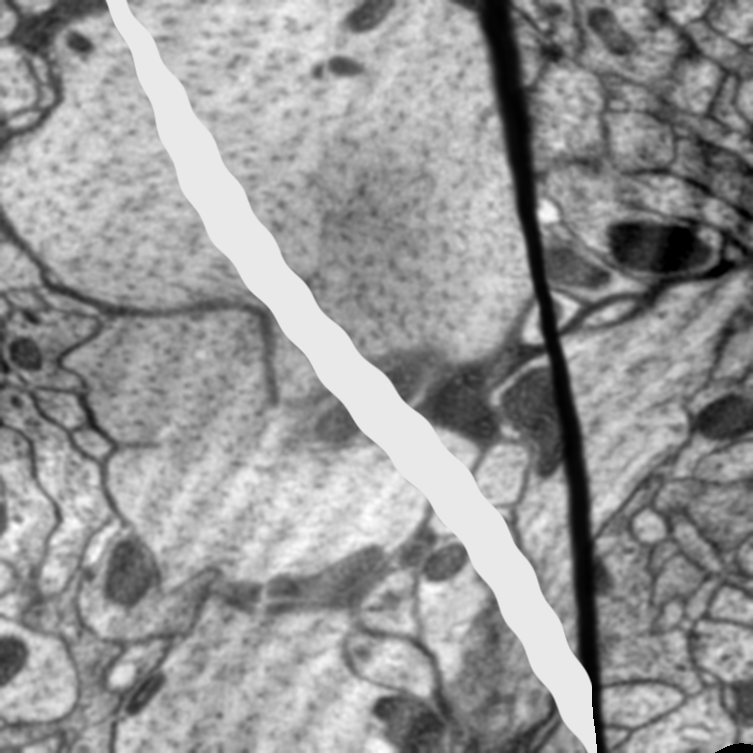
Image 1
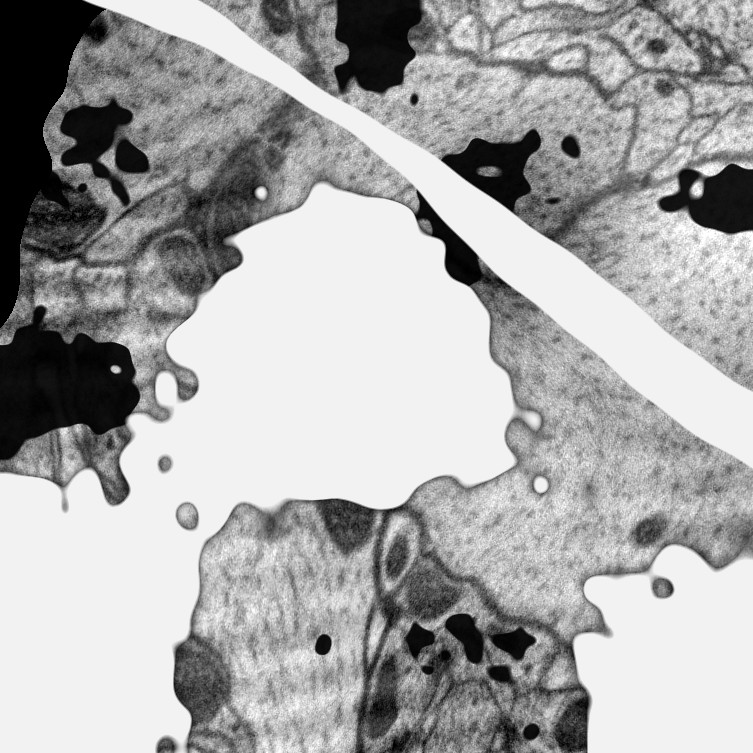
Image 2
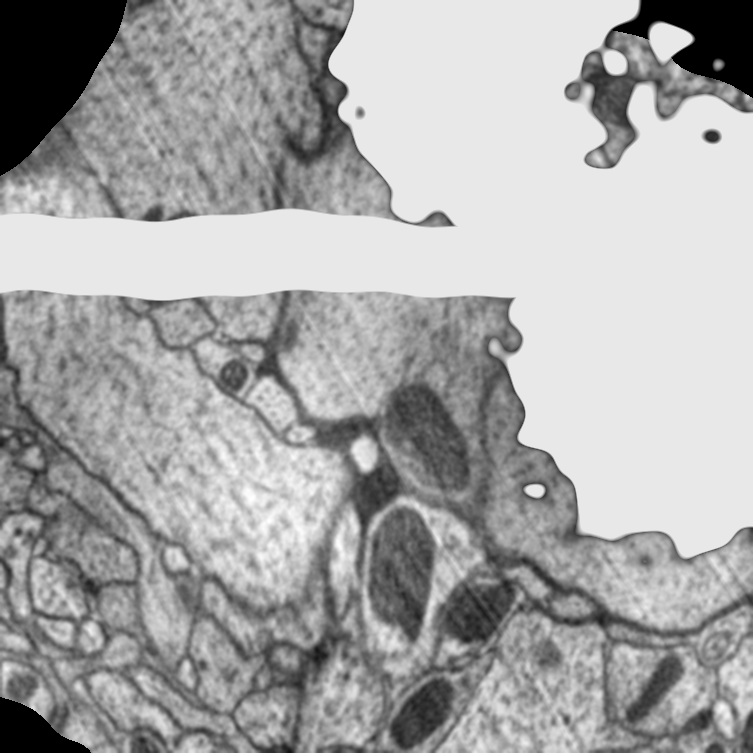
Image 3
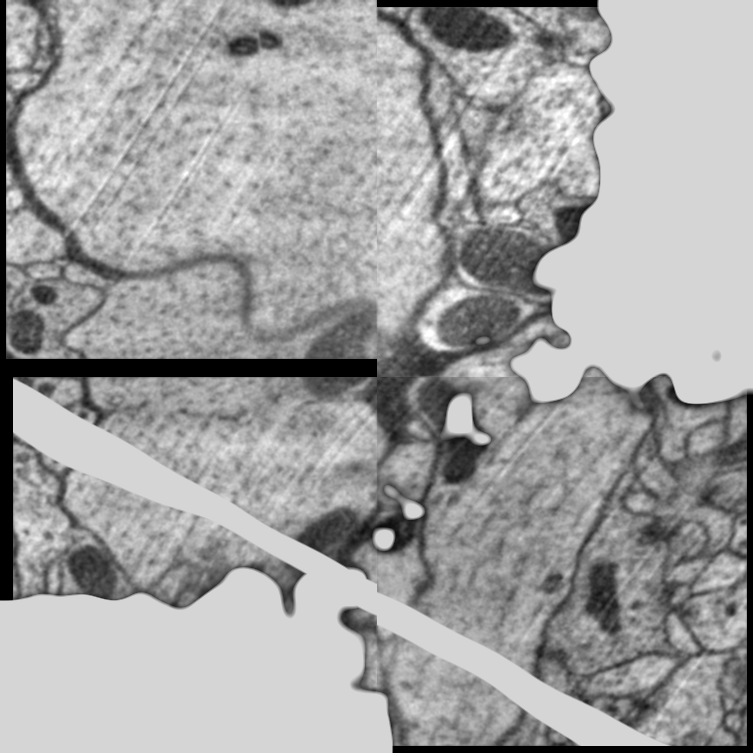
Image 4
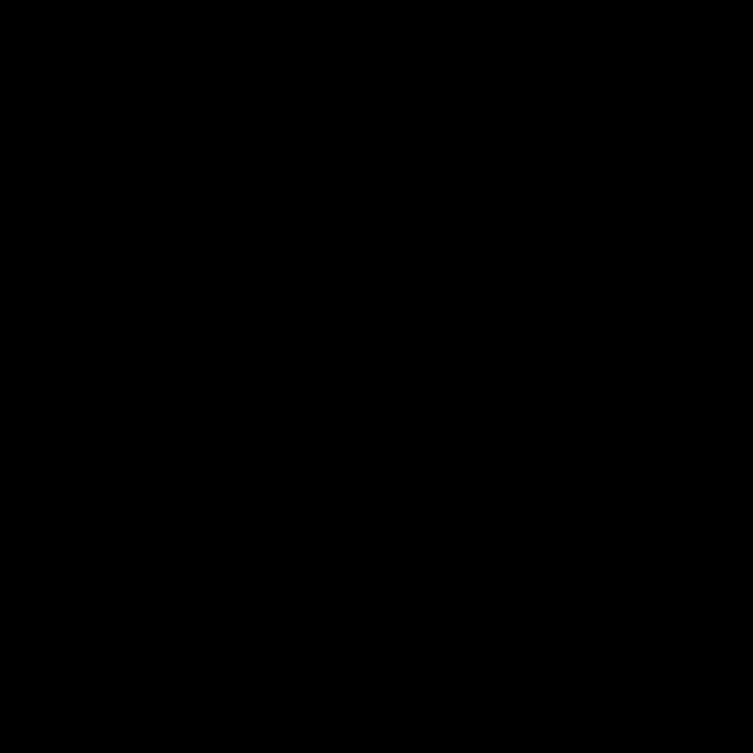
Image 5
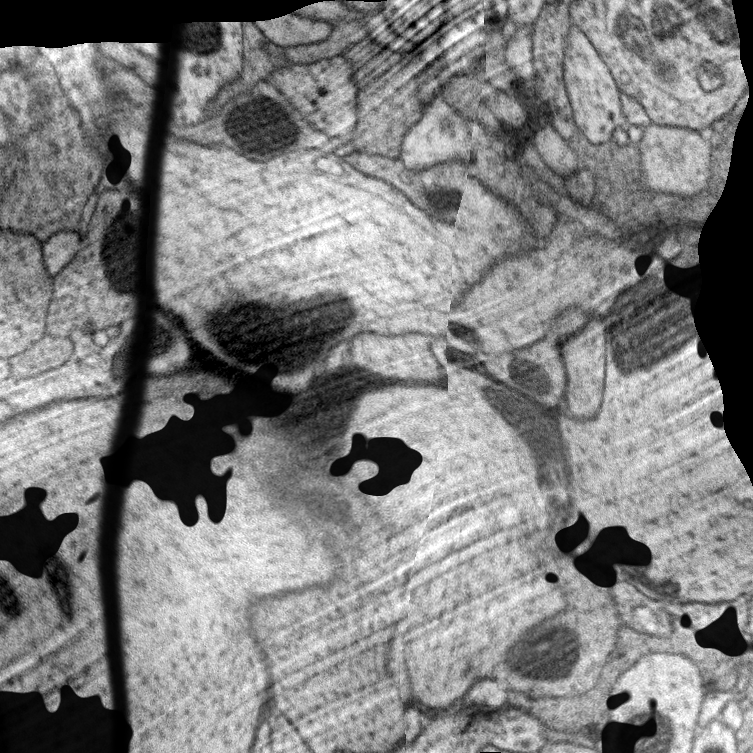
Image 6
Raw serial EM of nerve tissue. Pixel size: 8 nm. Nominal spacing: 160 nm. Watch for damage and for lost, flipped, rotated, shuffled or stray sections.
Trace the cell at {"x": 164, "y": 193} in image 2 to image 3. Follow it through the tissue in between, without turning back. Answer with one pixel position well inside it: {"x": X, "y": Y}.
{"x": 181, "y": 323}

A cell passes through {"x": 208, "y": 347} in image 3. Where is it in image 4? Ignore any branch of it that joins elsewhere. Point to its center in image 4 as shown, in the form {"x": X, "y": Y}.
{"x": 398, "y": 568}

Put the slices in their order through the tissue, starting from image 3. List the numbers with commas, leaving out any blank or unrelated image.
3, 4, 1, 6, 2

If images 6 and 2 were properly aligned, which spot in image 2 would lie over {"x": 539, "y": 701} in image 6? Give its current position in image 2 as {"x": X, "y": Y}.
{"x": 455, "y": 12}

